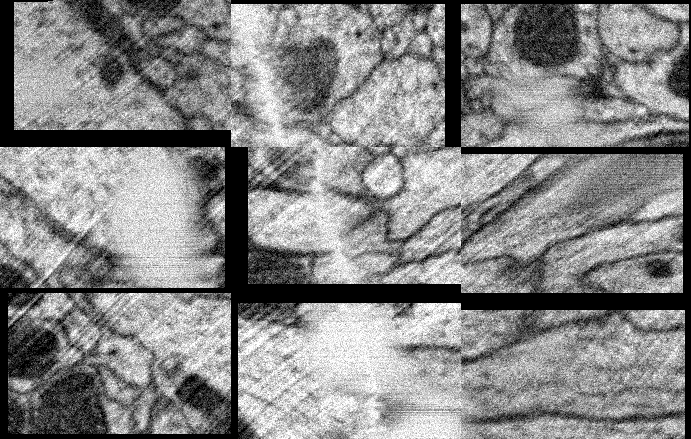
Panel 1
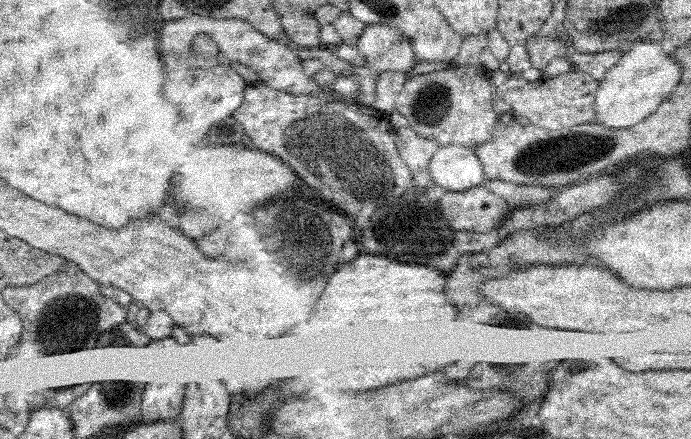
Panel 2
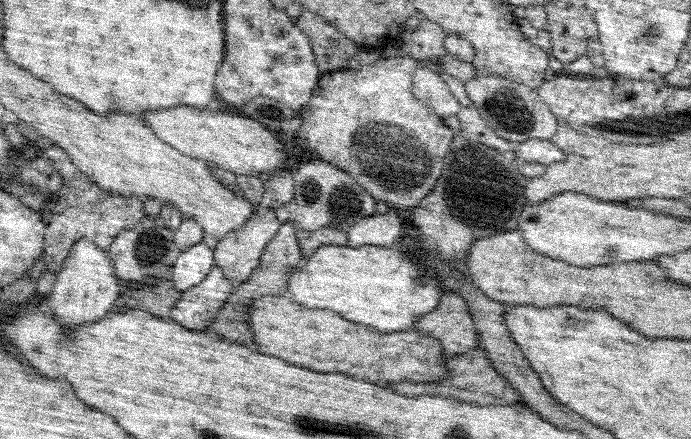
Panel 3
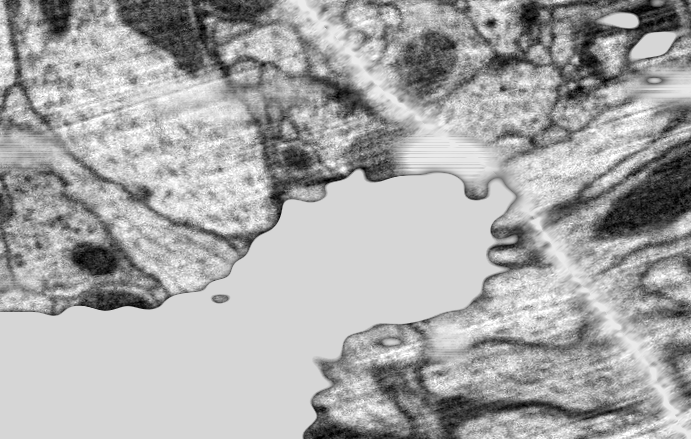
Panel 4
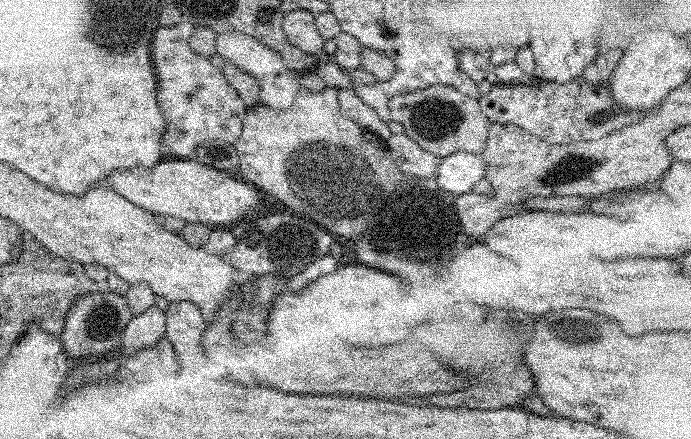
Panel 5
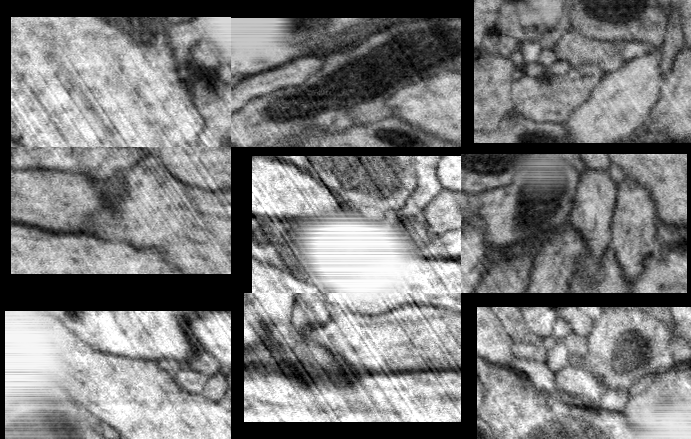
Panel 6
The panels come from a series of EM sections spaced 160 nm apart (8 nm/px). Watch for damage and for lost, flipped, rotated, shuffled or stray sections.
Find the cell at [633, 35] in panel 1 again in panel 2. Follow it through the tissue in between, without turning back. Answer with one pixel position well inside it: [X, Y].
[689, 14]

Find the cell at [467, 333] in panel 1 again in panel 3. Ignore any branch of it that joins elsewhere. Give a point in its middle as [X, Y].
[374, 285]

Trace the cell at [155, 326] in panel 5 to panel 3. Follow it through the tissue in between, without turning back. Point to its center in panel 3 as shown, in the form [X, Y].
[194, 264]

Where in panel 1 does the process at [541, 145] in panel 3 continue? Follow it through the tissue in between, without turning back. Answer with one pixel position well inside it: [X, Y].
[386, 177]

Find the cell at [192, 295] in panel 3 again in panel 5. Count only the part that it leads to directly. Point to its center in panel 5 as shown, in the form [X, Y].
[159, 366]

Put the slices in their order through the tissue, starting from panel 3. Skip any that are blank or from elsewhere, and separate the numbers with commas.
3, 5, 2, 6, 4, 1

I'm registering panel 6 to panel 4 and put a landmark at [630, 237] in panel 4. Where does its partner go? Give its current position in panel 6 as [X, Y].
[339, 112]

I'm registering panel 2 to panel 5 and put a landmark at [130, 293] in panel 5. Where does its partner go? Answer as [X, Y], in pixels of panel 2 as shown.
[147, 304]

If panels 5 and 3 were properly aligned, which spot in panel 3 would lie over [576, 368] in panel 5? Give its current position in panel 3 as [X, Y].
[599, 372]

